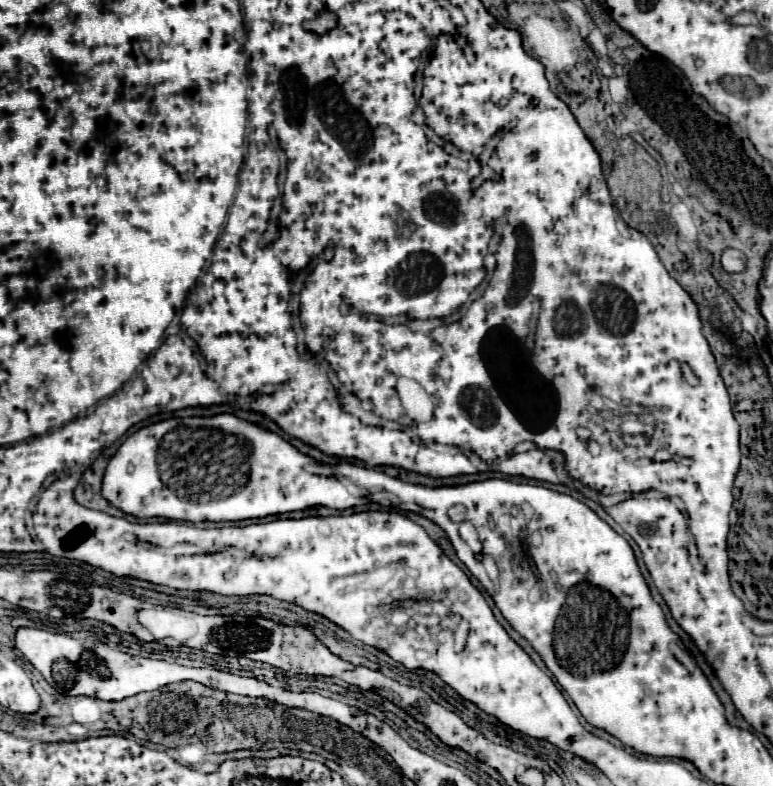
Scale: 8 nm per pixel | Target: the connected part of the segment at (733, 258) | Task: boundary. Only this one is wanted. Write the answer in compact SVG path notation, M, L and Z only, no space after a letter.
M725 250L725 254L721 256L721 266L725 272L743 270L743 254L739 250Z

